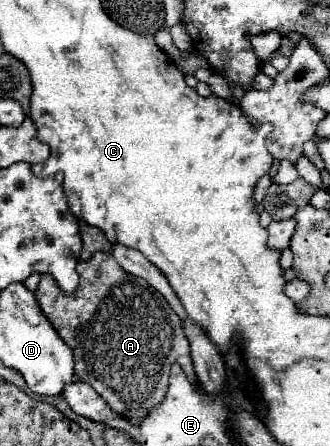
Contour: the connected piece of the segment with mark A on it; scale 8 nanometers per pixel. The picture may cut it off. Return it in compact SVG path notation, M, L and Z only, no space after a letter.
M95 253L89 261L81 261L77 265L77 273L81 277L79 287L73 295L65 297L55 279L51 275L43 275L37 287L37 303L59 337L73 349L75 353L75 375L79 381L93 385L93 389L107 401L107 405L123 415L125 419L139 423L147 417L147 411L163 401L167 391L169 369L177 361L187 377L195 381L195 369L189 355L189 341L183 335L183 323L179 315L171 309L165 297L155 291L141 277L133 277L121 269L121 265L111 257L111 253Z

